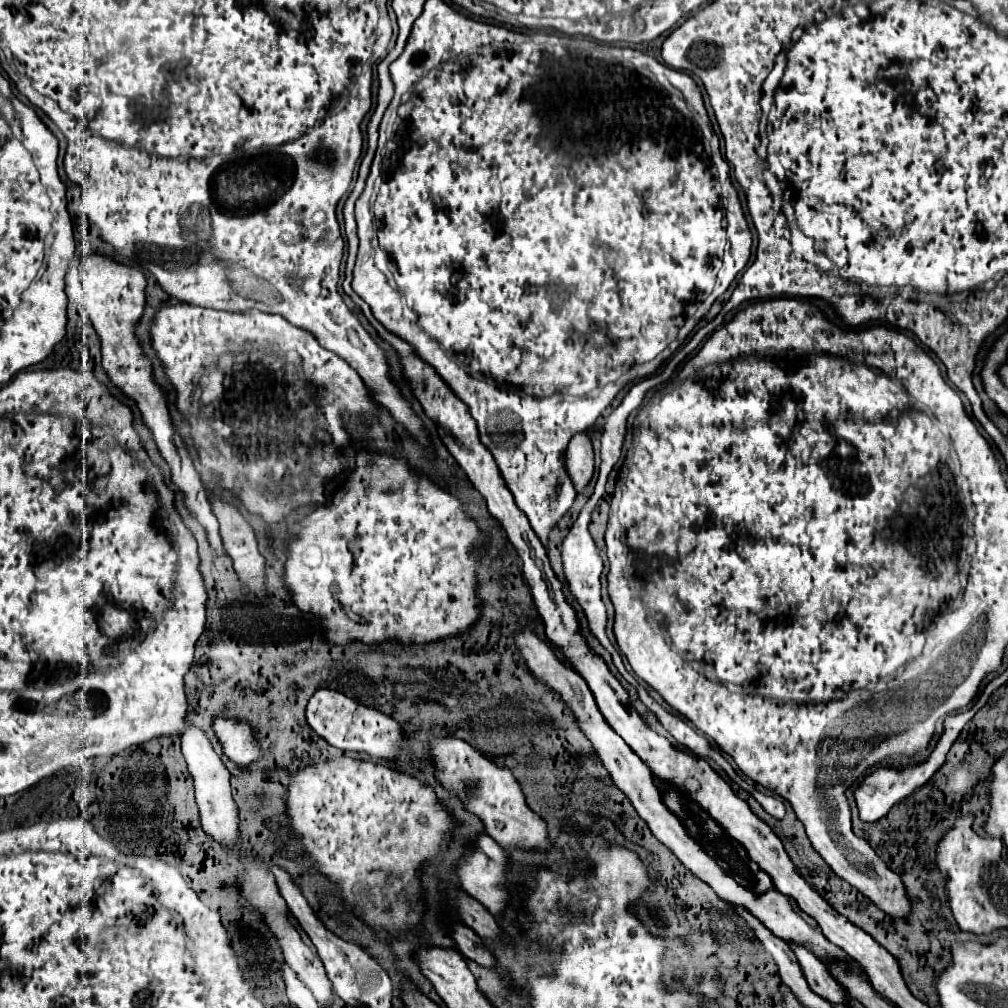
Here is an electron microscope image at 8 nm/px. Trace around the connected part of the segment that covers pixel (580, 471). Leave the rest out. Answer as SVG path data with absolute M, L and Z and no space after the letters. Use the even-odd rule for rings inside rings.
M576 434L566 450L566 470L570 472L570 480L580 494L594 474L594 452L592 442L586 434Z

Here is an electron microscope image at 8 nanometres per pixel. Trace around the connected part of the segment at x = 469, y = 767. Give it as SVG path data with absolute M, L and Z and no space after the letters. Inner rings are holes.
M440 736L428 742L428 754L436 766L436 780L450 794L456 796L462 806L478 816L484 824L488 836L492 836L500 846L514 848L538 848L546 846L546 824L528 806L520 790L520 784L508 768L496 766L490 758L480 754L468 742L456 736Z

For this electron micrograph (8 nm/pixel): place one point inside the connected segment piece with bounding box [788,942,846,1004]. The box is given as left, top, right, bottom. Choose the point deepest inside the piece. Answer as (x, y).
(816, 974)

